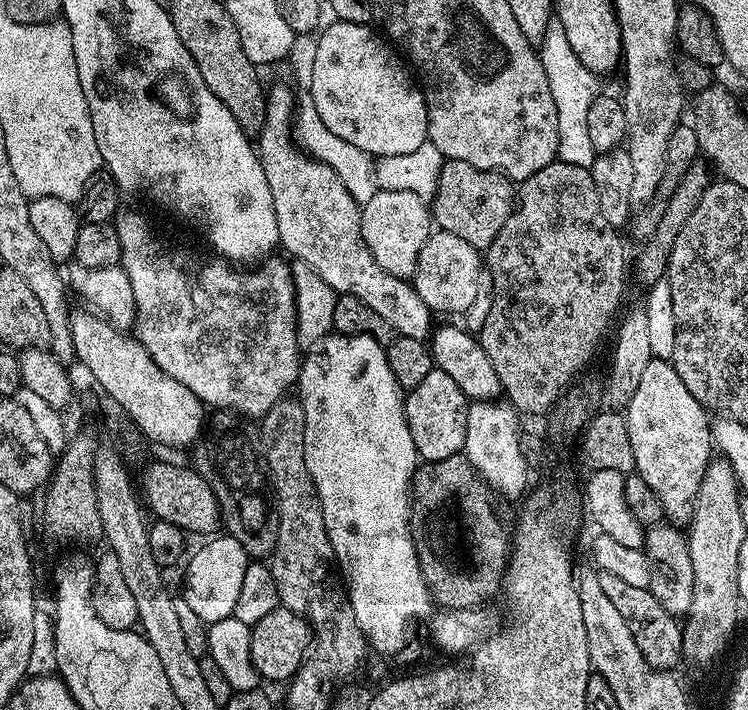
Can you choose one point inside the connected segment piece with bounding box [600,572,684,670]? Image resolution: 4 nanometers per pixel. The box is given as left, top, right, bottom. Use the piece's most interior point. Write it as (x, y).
(659, 635)

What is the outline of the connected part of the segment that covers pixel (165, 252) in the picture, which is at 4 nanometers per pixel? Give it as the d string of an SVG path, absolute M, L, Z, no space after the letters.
M121 210L116 213L114 223L118 230L118 238L122 242L119 267L123 268L126 278L130 278L130 287L134 290L134 302L136 303L134 335L142 346L146 346L150 358L154 358L154 362L158 362L158 366L162 366L162 370L166 370L170 378L178 378L178 382L182 382L186 390L194 390L201 404L212 410L227 410L245 418L262 418L268 413L270 406L274 406L274 402L285 399L287 392L284 391L291 384L293 387L300 379L302 359L302 349L296 337L296 291L292 281L292 264L287 259L284 261L269 258L255 265L251 270L241 270L216 254L203 256L202 253L191 252L188 248L171 248L166 241L159 240L152 233L147 218L140 212Z

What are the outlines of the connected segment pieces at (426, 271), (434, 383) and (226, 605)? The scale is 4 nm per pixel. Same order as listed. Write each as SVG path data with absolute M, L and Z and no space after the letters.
M434 230L426 238L426 246L422 246L422 254L418 254L418 262L410 283L418 298L426 302L426 306L433 314L440 312L467 314L478 294L478 278L481 271L481 249L470 246L470 242L456 237L455 234Z
M433 366L430 374L418 382L404 397L404 413L410 426L410 438L414 438L417 457L431 462L461 455L466 442L466 420L470 401L458 390L458 386L438 367Z
M220 534L209 544L204 544L187 561L188 573L184 576L184 592L182 598L190 602L194 614L204 617L207 625L218 622L232 615L234 602L238 602L238 594L242 587L242 578L246 574L246 566L250 563L248 551L233 536Z

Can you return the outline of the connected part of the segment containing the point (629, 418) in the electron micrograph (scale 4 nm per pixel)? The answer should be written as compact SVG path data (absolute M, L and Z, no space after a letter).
M654 358L643 371L638 390L627 404L623 418L626 422L626 430L630 434L630 450L635 475L640 476L642 482L650 486L650 490L654 490L658 502L662 502L662 510L667 523L673 526L691 524L702 474L706 474L706 466L714 459L710 412L699 404L698 399L694 398L672 363Z

